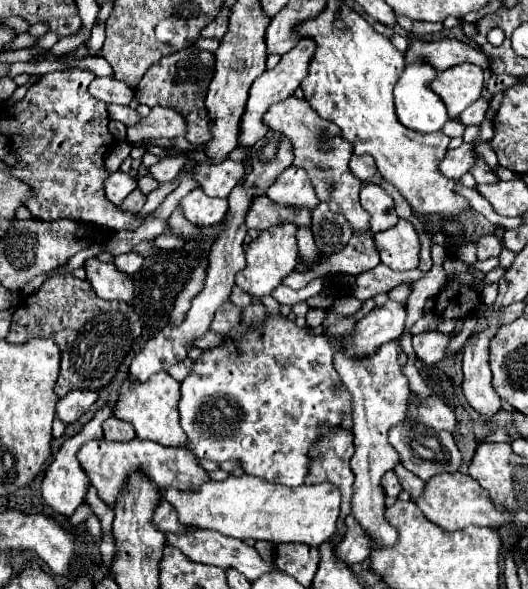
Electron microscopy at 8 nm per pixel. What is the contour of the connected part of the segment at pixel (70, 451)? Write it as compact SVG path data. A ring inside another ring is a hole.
M112 407L100 409L100 411L96 413L96 417L82 427L82 431L80 431L78 435L70 437L70 439L60 447L56 459L54 459L52 465L46 469L44 479L42 479L42 499L46 501L46 505L52 507L54 513L58 513L58 515L62 515L62 517L70 517L70 515L76 511L76 507L82 505L90 481L88 481L86 473L82 471L82 467L78 465L76 451L78 451L78 447L80 447L84 441L90 441L90 439L94 439L94 437L102 437L102 421L106 421L108 417L112 417Z

